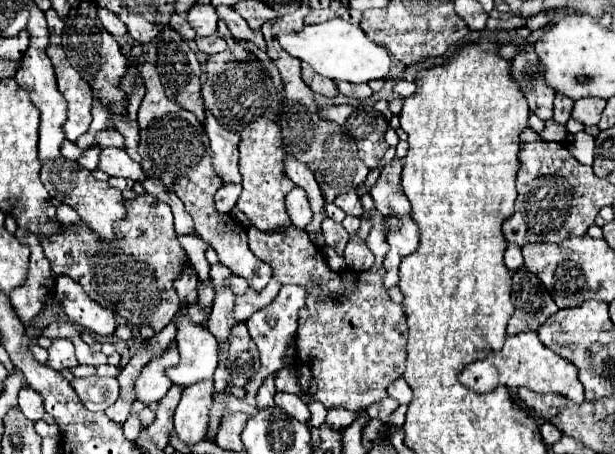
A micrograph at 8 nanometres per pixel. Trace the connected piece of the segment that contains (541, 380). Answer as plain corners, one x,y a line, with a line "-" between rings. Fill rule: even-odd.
521,332
515,336
507,336
501,352
491,352
487,358
467,364
459,376
459,382
479,394
491,392
497,386
507,386
511,390
525,386
535,392
561,394
577,404
581,404
585,400
583,386
577,376
577,366
573,366
571,362
567,362
565,358
555,354
553,350
545,348
545,344
541,344
537,332

